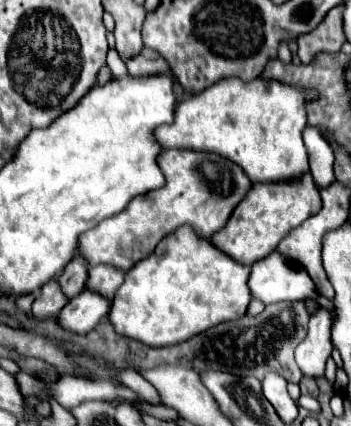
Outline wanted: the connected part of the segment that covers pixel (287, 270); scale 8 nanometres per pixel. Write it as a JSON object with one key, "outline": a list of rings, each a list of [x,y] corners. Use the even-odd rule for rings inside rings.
{"outline":[[[276,250],[270,256],[258,260],[256,264],[252,264],[252,274],[250,274],[248,284],[250,284],[252,296],[258,298],[264,304],[274,304],[274,302],[306,302],[306,300],[312,300],[312,302],[328,308],[332,314],[332,321],[334,320],[333,301],[326,299],[316,290],[312,278],[308,276],[308,272],[302,266],[298,266],[292,260],[288,260],[286,256],[282,256]]]}

